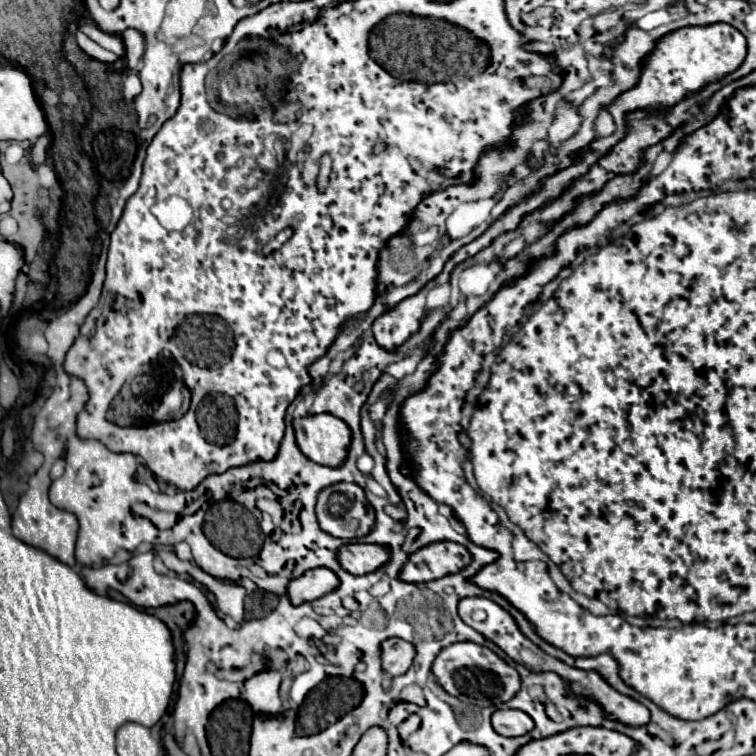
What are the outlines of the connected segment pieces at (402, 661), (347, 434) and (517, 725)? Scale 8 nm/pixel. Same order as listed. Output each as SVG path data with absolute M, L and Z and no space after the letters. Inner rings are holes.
M391 637L381 643L381 667L389 675L403 675L415 657L415 647L403 639Z
M331 413L295 417L293 429L297 447L311 461L335 467L343 461L343 457L347 457L347 441L351 441L351 431L339 417Z
M497 709L491 715L491 725L503 737L517 737L533 729L531 717L517 709Z

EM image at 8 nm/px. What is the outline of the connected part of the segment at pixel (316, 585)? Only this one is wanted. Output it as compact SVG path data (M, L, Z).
M319 567L319 569L309 569L301 577L289 581L287 595L291 605L303 605L323 597L325 593L331 593L337 587L339 587L337 575L331 569Z

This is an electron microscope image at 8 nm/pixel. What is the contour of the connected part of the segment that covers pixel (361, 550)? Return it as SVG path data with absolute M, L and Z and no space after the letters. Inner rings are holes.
M347 543L347 545L339 547L337 559L339 559L339 565L347 573L365 575L365 573L371 573L371 571L379 569L379 565L385 565L387 549L383 549L381 545Z

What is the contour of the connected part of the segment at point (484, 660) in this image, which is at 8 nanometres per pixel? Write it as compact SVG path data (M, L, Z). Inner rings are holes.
M453 643L449 647L443 647L439 655L433 661L433 677L435 681L453 697L461 701L475 703L479 707L489 707L489 705L501 705L509 701L521 687L519 673L509 667L501 657L497 657L491 649L477 645L477 643Z

